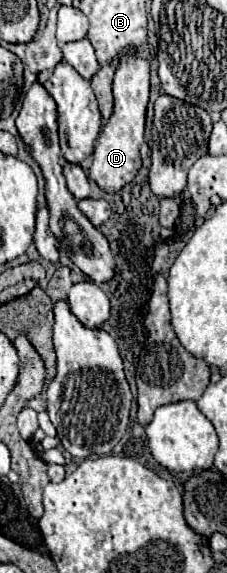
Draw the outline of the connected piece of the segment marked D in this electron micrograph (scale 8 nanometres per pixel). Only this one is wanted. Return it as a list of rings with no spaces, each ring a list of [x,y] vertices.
[[[135,52],[125,54],[119,60],[119,68],[115,72],[112,92],[114,97],[113,114],[97,136],[93,164],[87,172],[89,180],[93,180],[105,192],[121,190],[125,184],[129,184],[137,176],[137,172],[141,168],[139,148],[143,144],[145,108],[149,102],[149,62]]]

